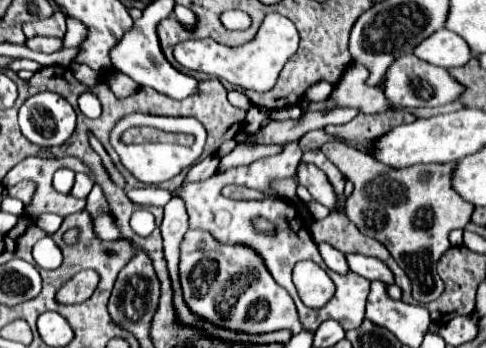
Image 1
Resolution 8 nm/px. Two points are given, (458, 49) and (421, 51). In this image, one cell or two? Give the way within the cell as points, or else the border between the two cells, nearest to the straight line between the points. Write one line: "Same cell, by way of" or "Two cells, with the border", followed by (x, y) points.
Same cell, by way of (440, 53)

